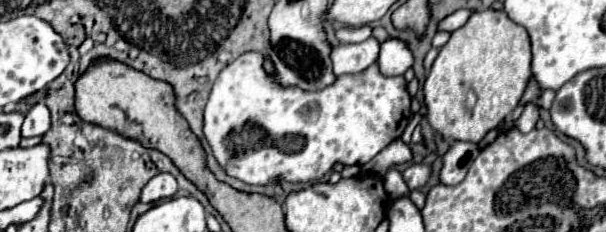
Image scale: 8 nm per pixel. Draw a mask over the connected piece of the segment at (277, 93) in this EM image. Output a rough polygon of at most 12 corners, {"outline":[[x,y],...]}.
{"outline":[[246,52],[204,136],[252,186],[314,184],[402,136],[404,78],[378,64],[310,92]]}

